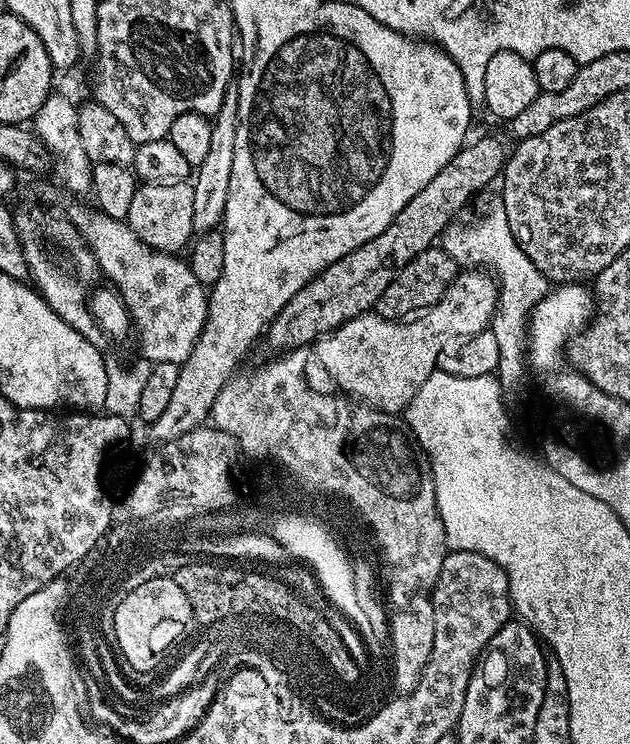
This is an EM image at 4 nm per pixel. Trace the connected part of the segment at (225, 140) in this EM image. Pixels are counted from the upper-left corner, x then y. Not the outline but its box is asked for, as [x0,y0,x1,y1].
[191,86,239,231]

